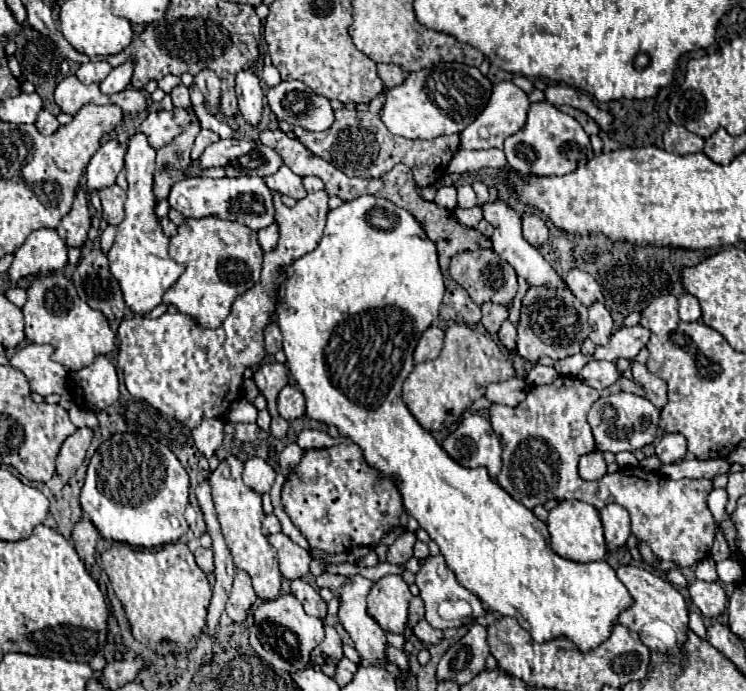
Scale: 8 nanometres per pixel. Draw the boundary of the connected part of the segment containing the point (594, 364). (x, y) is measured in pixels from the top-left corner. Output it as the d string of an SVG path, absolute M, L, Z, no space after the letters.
M589 360L577 378L581 378L581 382L585 382L587 386L591 386L595 390L603 390L619 378L619 372L613 362Z

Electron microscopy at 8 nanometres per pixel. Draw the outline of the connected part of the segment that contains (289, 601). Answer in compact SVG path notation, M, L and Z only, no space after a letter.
M293 594L265 600L253 610L253 626L249 628L251 648L261 656L261 660L277 670L291 674L309 666L309 654L323 640L323 636L323 622L315 616L309 616Z

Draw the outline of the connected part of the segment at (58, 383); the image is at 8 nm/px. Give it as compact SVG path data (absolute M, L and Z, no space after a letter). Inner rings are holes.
M27 344L9 360L13 368L25 374L31 384L31 392L41 396L67 394L67 370L51 358L53 352L55 348L49 344Z

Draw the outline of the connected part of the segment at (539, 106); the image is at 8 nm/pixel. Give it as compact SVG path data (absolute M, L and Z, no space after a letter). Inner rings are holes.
M537 102L529 106L525 126L505 140L505 156L507 164L521 176L565 176L585 166L589 156L593 158L593 150L589 136L573 116L563 114L549 102Z

